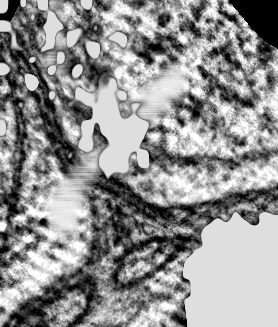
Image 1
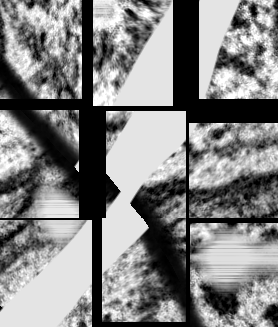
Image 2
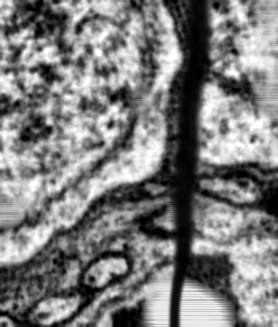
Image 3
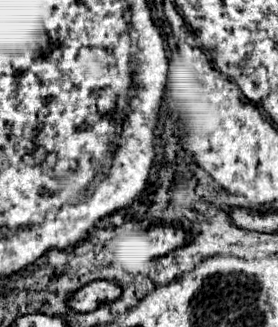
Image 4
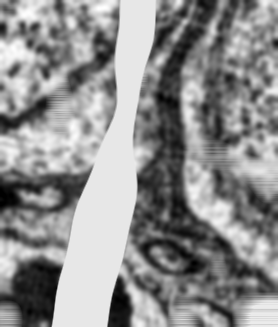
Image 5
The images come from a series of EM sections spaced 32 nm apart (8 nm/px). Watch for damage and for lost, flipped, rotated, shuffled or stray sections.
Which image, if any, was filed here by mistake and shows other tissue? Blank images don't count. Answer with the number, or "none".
none

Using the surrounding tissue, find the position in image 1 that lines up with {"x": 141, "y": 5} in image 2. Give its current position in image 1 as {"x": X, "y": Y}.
{"x": 208, "y": 60}

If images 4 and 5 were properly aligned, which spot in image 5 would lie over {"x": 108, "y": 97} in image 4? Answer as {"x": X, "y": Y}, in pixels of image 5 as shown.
{"x": 229, "y": 122}

